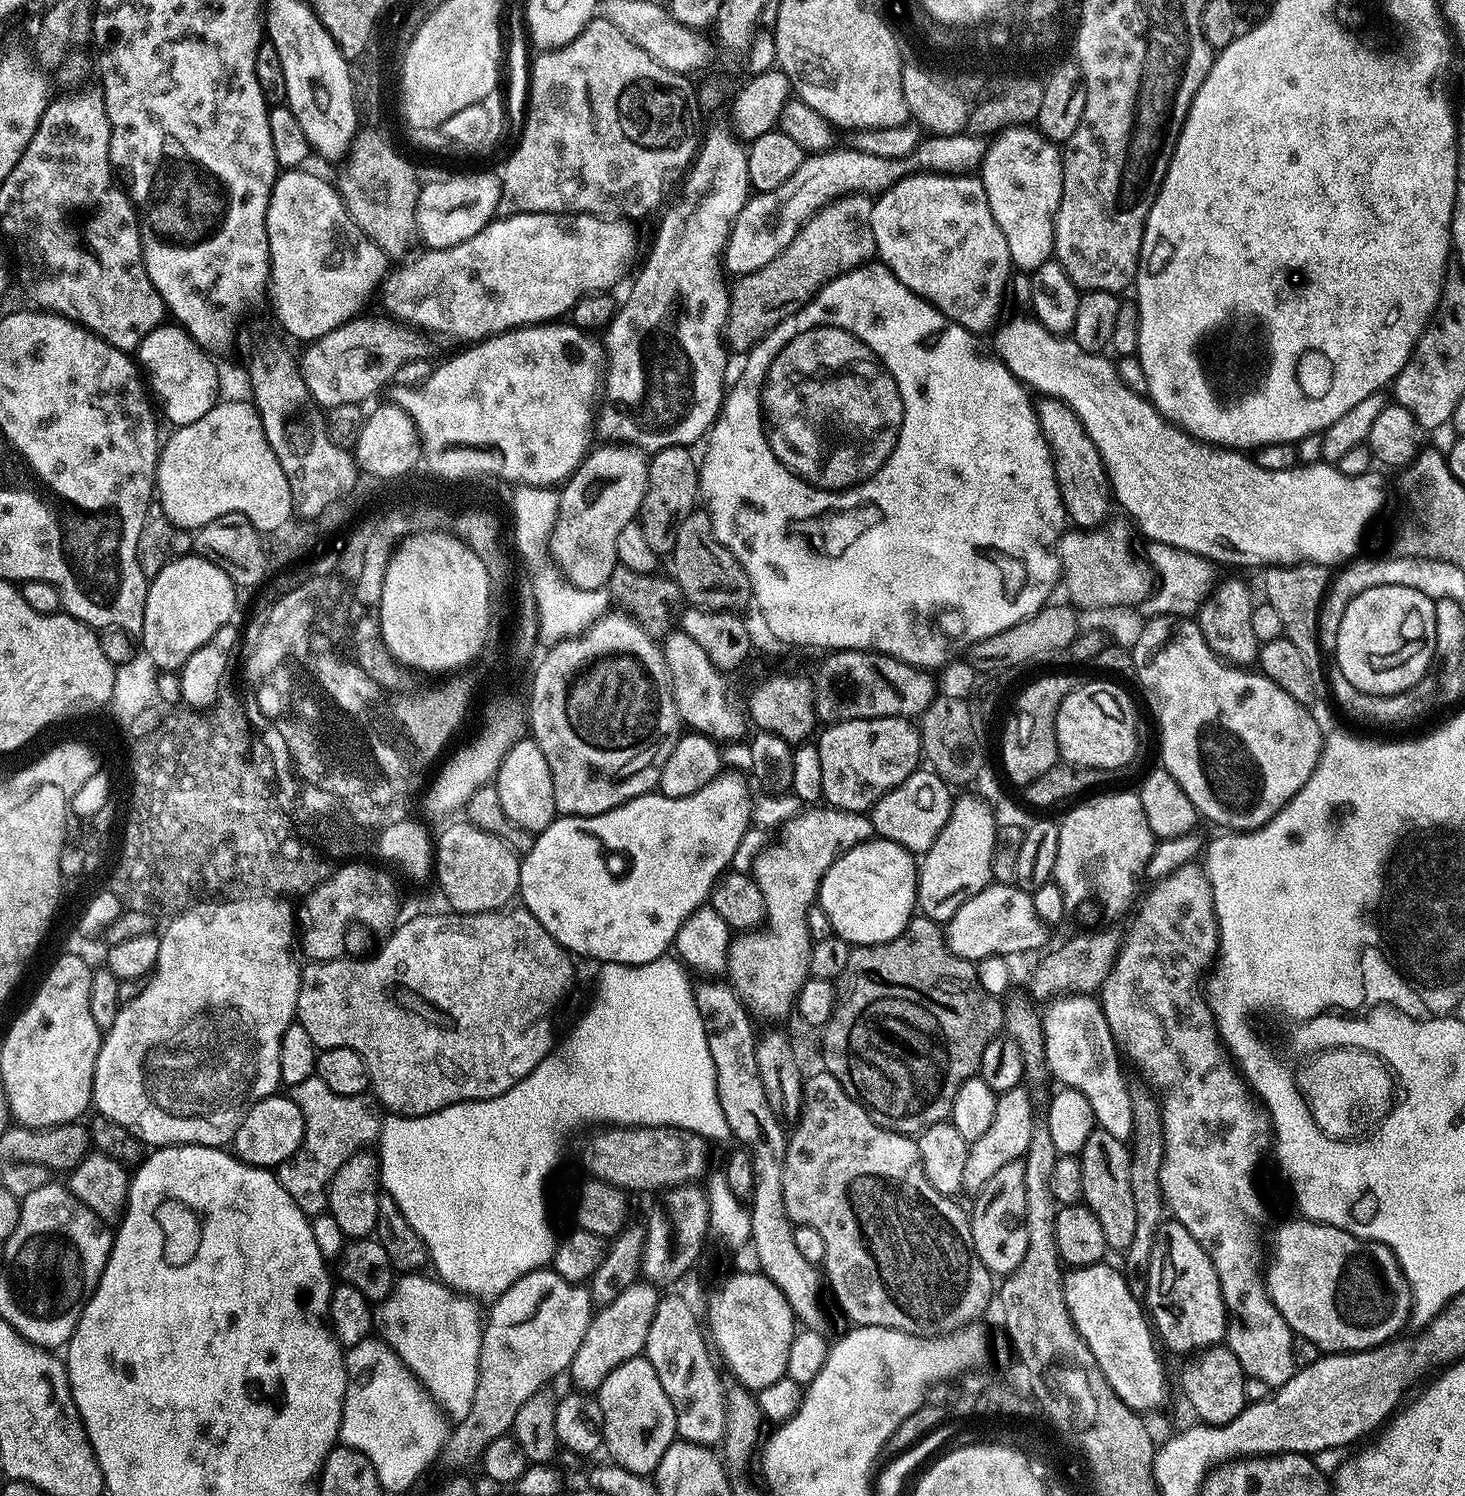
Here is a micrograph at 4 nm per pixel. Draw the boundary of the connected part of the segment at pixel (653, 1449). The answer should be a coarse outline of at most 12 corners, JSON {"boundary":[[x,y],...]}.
{"boundary":[[641,1354],[598,1389],[607,1459],[651,1477],[678,1440]]}

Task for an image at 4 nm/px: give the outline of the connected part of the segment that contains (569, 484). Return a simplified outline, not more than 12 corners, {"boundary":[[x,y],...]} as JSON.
{"boundary":[[593,447],[559,489],[552,555],[605,587],[640,515],[643,448]]}

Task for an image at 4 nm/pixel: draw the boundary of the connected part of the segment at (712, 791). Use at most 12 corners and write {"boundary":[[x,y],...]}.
{"boundary":[[694,794],[561,816],[523,907],[573,957],[645,964],[709,903],[753,823]]}

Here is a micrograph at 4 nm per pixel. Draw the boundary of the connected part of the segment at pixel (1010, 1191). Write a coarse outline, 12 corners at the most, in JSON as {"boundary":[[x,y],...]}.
{"boundary":[[1026,1170],[975,1193],[972,1241],[993,1277],[1026,1258]]}

